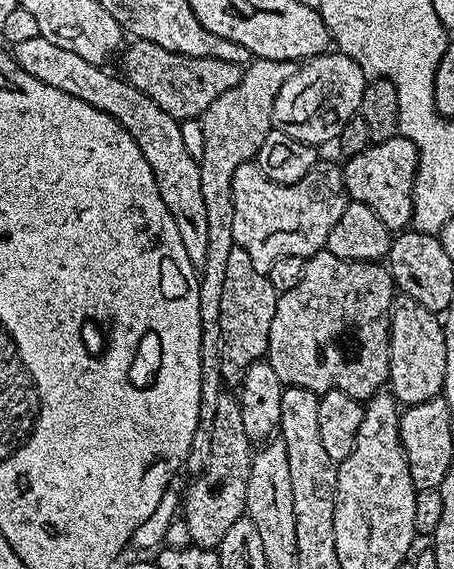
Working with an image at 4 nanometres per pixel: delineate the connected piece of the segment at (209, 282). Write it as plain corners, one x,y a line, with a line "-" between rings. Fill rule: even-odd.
253,58
252,62
241,70
238,85
234,85
234,89
226,89
226,93
214,100
210,109
206,109
199,118
202,136
205,138
198,162
202,198
206,204
206,261
198,271
198,317
202,321
202,393
198,409
198,429
194,429
194,441
190,445
186,460
187,470
192,470
192,473
203,471
206,461
210,461
210,437
214,437
214,416
218,409
218,397
226,391
222,377
220,306
222,289
226,282
226,260
230,257
230,249
236,246
232,200
234,169
238,169
238,165
255,160
262,141
266,141
266,133
274,129
272,114
278,89
282,89
282,85
286,85
286,81
294,77
297,66
297,60
294,59
278,61

